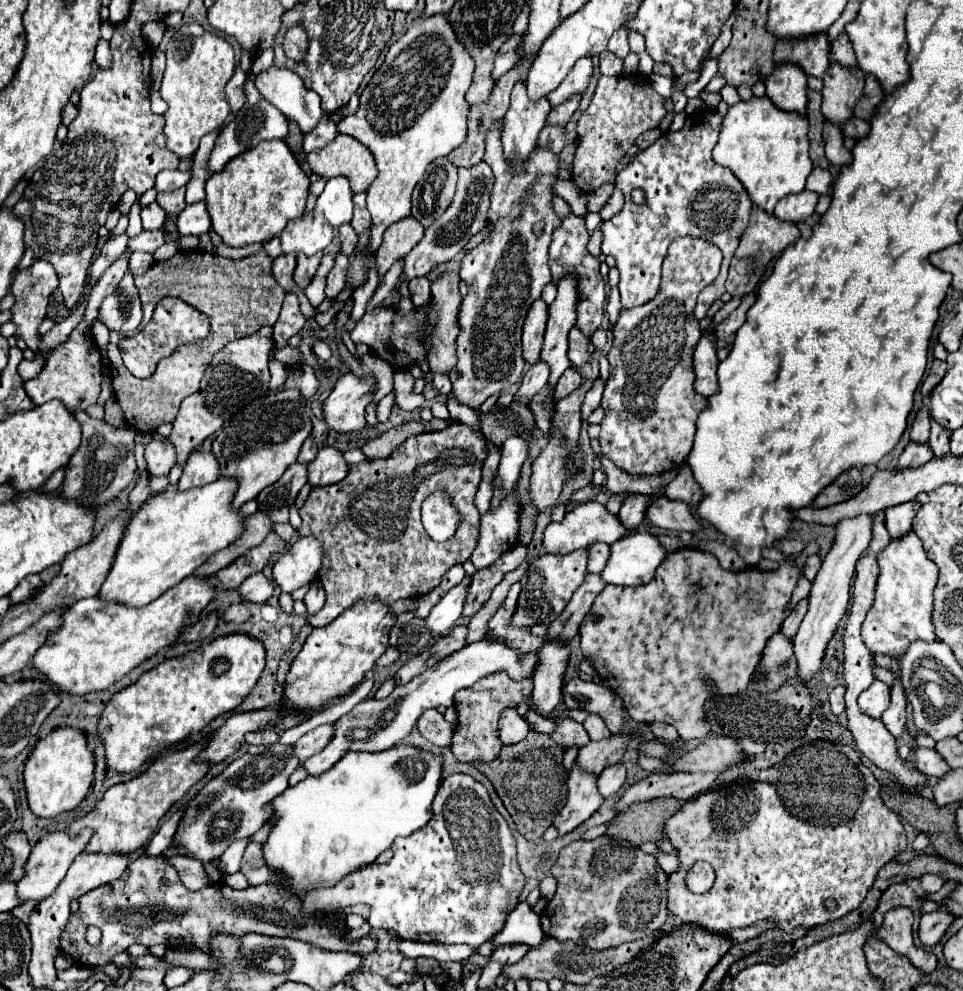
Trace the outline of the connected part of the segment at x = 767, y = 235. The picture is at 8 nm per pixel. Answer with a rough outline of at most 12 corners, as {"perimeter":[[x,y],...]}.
{"perimeter":[[751,208],[733,254],[731,296],[759,288],[765,270],[799,238],[793,222]]}

